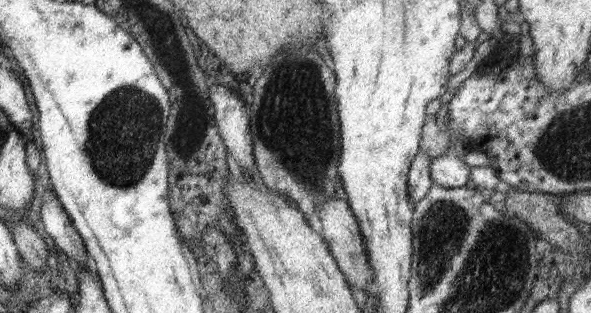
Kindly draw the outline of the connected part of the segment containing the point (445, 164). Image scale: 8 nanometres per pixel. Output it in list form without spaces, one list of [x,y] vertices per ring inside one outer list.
[[[444,154],[432,158],[431,179],[438,185],[459,188],[470,185],[470,166],[456,156]]]

